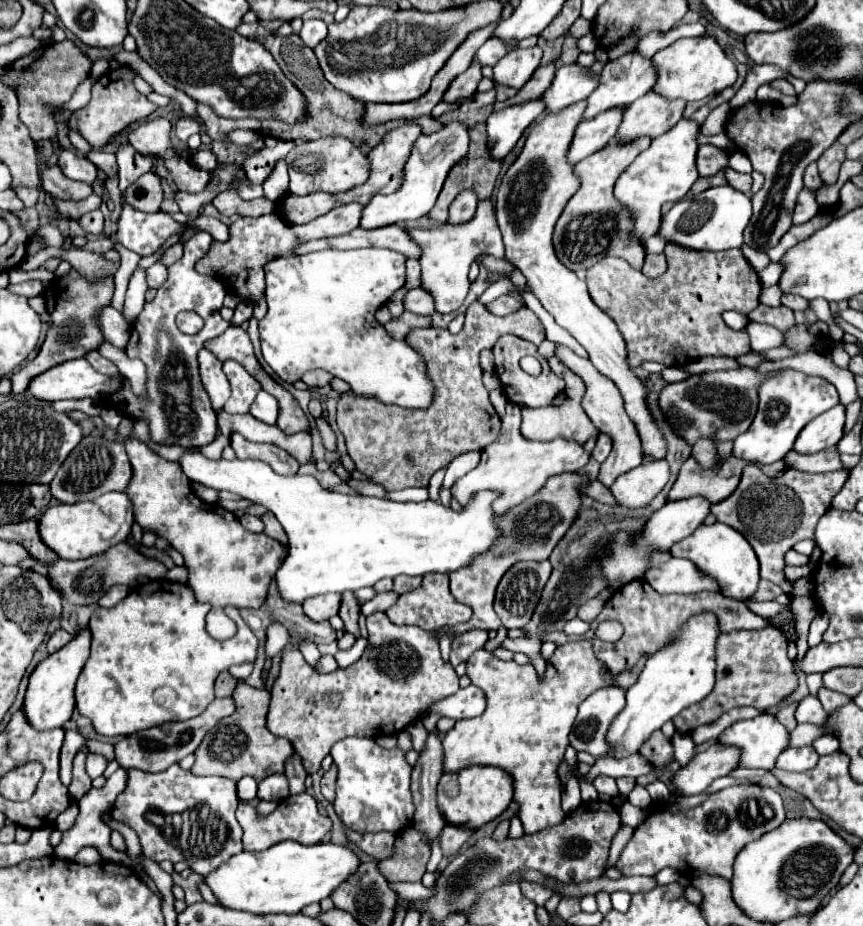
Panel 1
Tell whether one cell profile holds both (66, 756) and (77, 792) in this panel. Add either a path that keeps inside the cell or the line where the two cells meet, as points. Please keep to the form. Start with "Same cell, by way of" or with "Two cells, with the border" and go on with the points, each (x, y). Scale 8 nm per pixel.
Two cells, with the border (68, 787), (71, 785), (74, 757), (81, 751)

